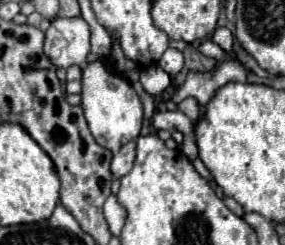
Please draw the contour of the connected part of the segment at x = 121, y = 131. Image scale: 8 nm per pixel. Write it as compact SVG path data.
M102 59L90 61L82 69L82 109L84 117L88 121L90 133L100 143L100 147L116 153L124 143L130 143L136 139L142 131L142 121L144 121L144 109L140 103L140 97L136 95L132 83L118 73L110 73L106 69L106 63Z

